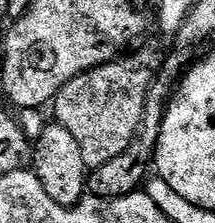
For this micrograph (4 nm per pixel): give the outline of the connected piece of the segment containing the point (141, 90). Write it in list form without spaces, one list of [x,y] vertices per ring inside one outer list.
[[[151,47],[134,51],[73,77],[55,94],[54,118],[61,126],[73,133],[73,138],[81,149],[81,156],[84,157],[84,165],[88,169],[105,165],[105,161],[113,161],[113,157],[121,157],[121,153],[125,153],[125,149],[129,149],[129,145],[135,139],[137,125],[143,116],[143,101],[147,97],[147,92],[151,90],[151,84],[157,78],[157,72],[161,67],[161,55]]]

